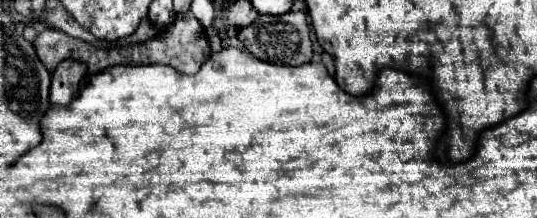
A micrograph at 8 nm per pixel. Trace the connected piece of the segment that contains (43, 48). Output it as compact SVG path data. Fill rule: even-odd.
M44 29L36 37L34 47L36 47L40 61L50 73L58 67L60 61L68 57L88 63L88 75L102 71L102 49L100 47L84 43L82 39L70 37L58 29Z

